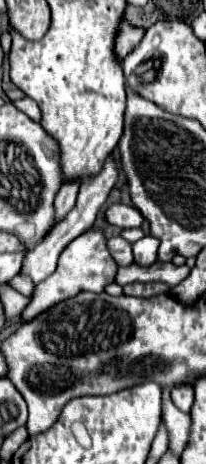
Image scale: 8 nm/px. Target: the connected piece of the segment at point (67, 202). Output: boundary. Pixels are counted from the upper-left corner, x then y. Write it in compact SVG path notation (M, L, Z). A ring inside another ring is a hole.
M72 179L72 181L66 181L62 185L62 189L58 191L58 197L54 201L54 207L56 207L56 213L58 213L58 221L74 207L76 203L76 195L78 195L78 185L80 181L78 179Z

